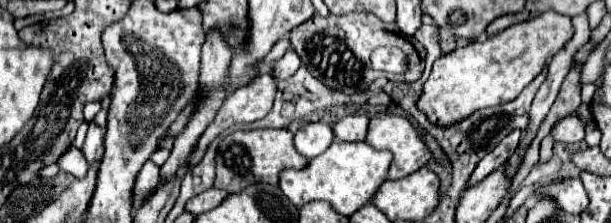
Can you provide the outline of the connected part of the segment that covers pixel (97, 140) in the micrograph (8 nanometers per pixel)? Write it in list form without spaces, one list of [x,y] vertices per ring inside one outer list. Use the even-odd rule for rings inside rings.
[[[92,121],[90,123],[90,129],[88,129],[88,135],[86,135],[86,143],[82,147],[82,151],[84,151],[84,155],[86,155],[86,159],[88,159],[90,165],[94,163],[94,157],[96,157],[98,147],[104,143],[104,135],[106,135],[106,127],[100,127],[100,125],[96,125]]]

